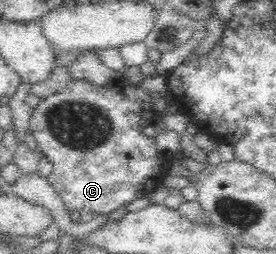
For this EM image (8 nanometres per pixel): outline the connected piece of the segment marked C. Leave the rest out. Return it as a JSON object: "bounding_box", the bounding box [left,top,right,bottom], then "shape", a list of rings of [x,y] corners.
{"bounding_box":[29,72,171,214],"shape":[[[158,72],[144,77],[138,85],[122,81],[122,89],[94,85],[85,79],[72,80],[62,91],[34,107],[29,118],[29,132],[36,140],[37,149],[53,165],[47,180],[62,198],[68,212],[107,214],[135,199],[147,197],[161,184],[167,175],[171,156],[158,149],[154,137],[142,133],[146,125],[151,125],[146,115],[154,109],[152,95],[169,96],[167,77],[158,75]]]}

